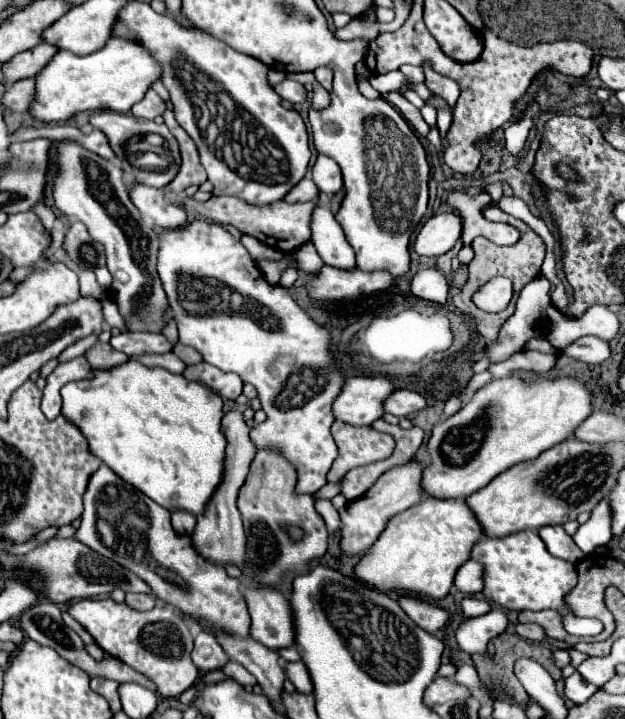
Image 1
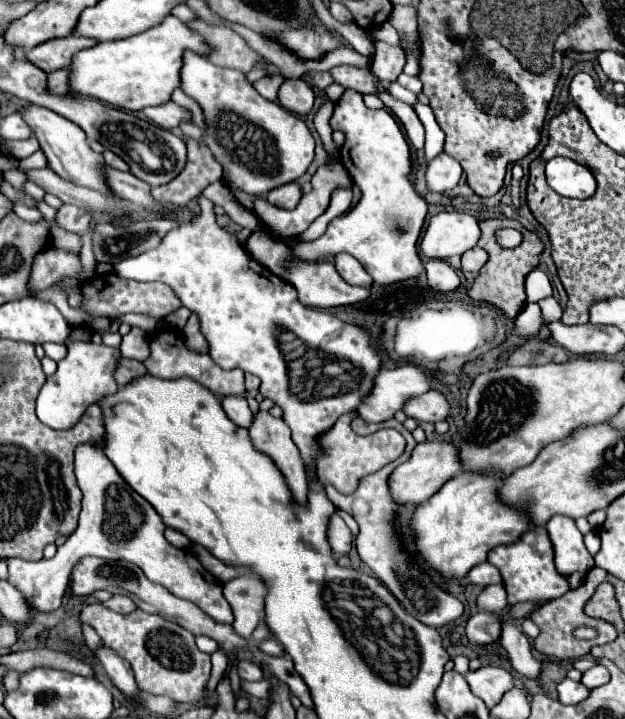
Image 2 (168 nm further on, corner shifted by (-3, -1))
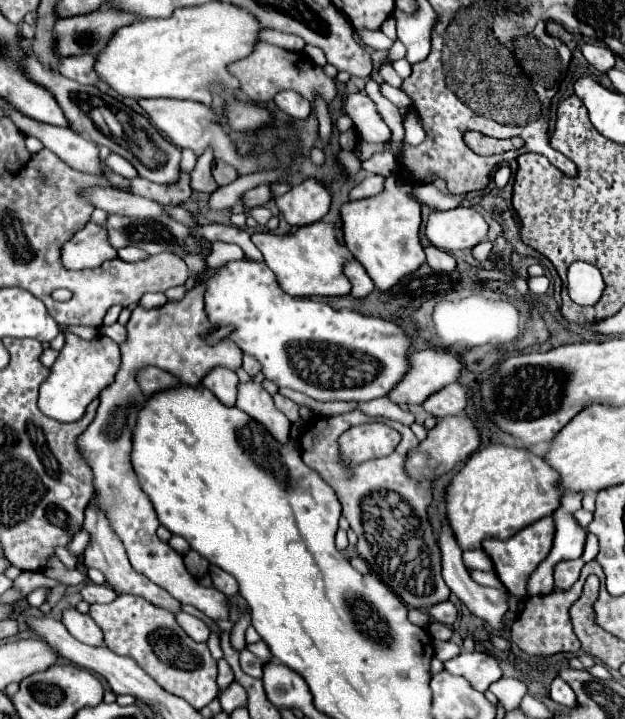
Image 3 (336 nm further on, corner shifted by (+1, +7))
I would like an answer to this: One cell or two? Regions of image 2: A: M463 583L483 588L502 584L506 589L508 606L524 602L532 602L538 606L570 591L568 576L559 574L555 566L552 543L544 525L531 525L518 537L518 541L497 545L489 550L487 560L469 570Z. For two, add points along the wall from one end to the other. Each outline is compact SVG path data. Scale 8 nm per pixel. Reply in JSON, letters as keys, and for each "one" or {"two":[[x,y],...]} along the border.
{"A":{"two":[[486,560],[497,569],[502,583]]}}

